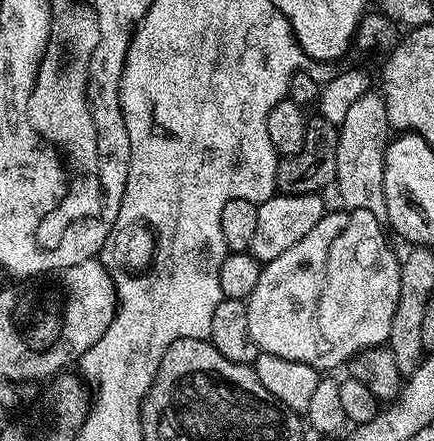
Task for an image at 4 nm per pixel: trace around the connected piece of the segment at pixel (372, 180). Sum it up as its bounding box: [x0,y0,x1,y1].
[335,91,391,219]

